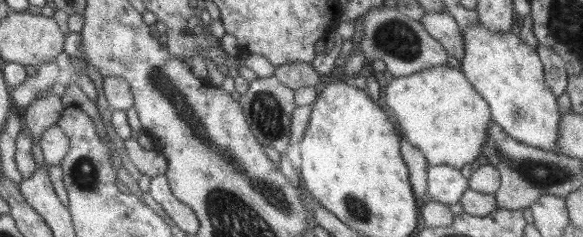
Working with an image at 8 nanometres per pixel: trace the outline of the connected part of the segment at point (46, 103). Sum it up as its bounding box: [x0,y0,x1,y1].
[26,89,66,167]

